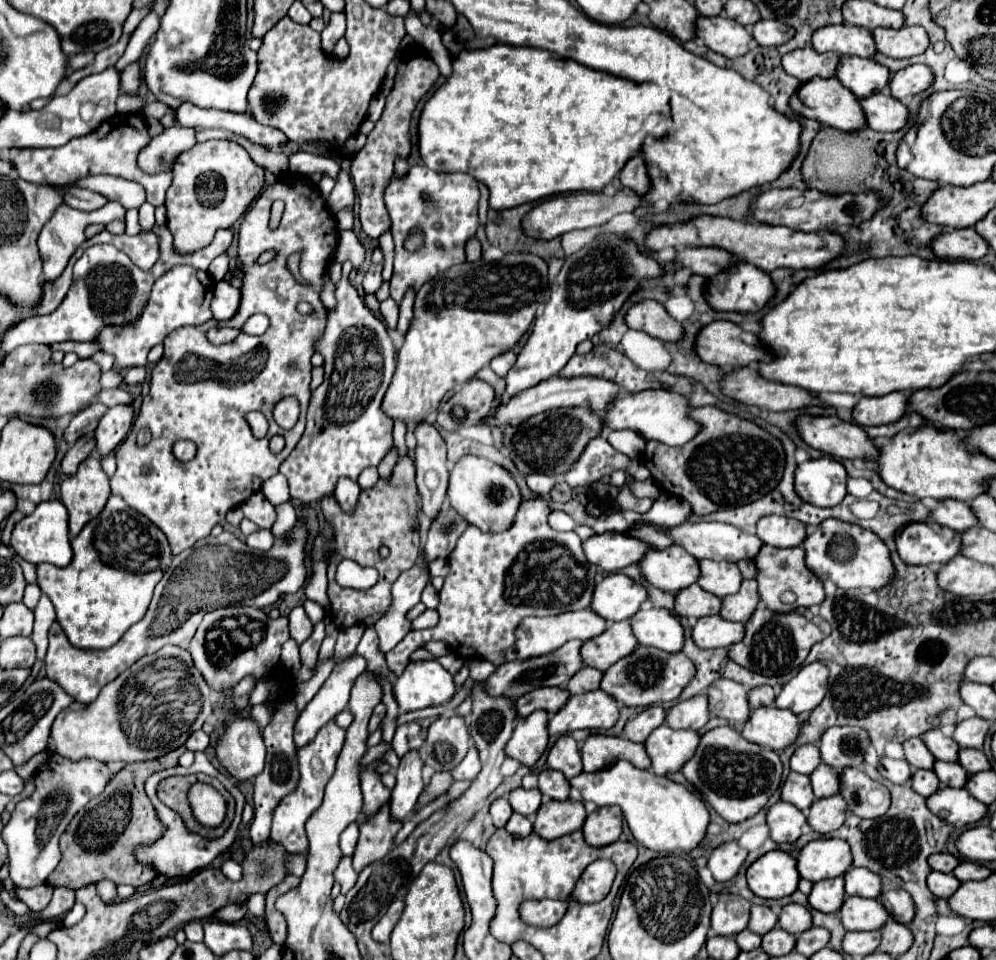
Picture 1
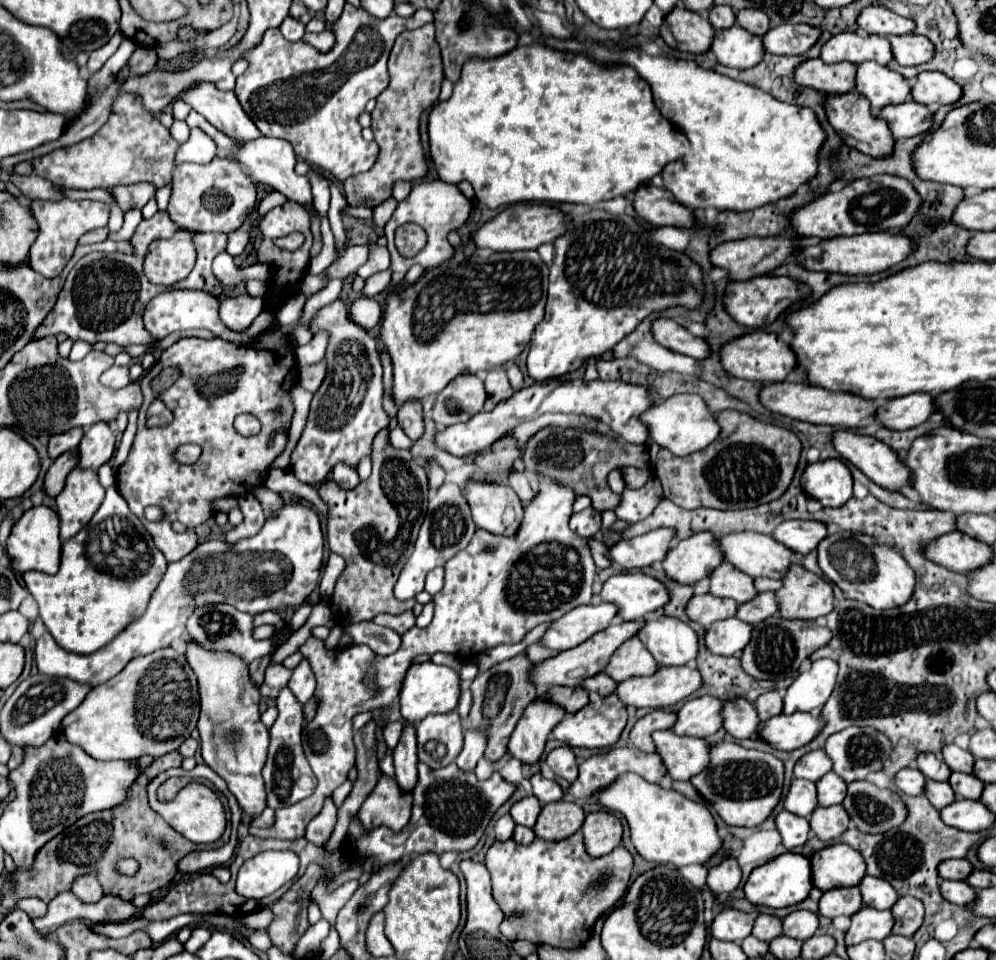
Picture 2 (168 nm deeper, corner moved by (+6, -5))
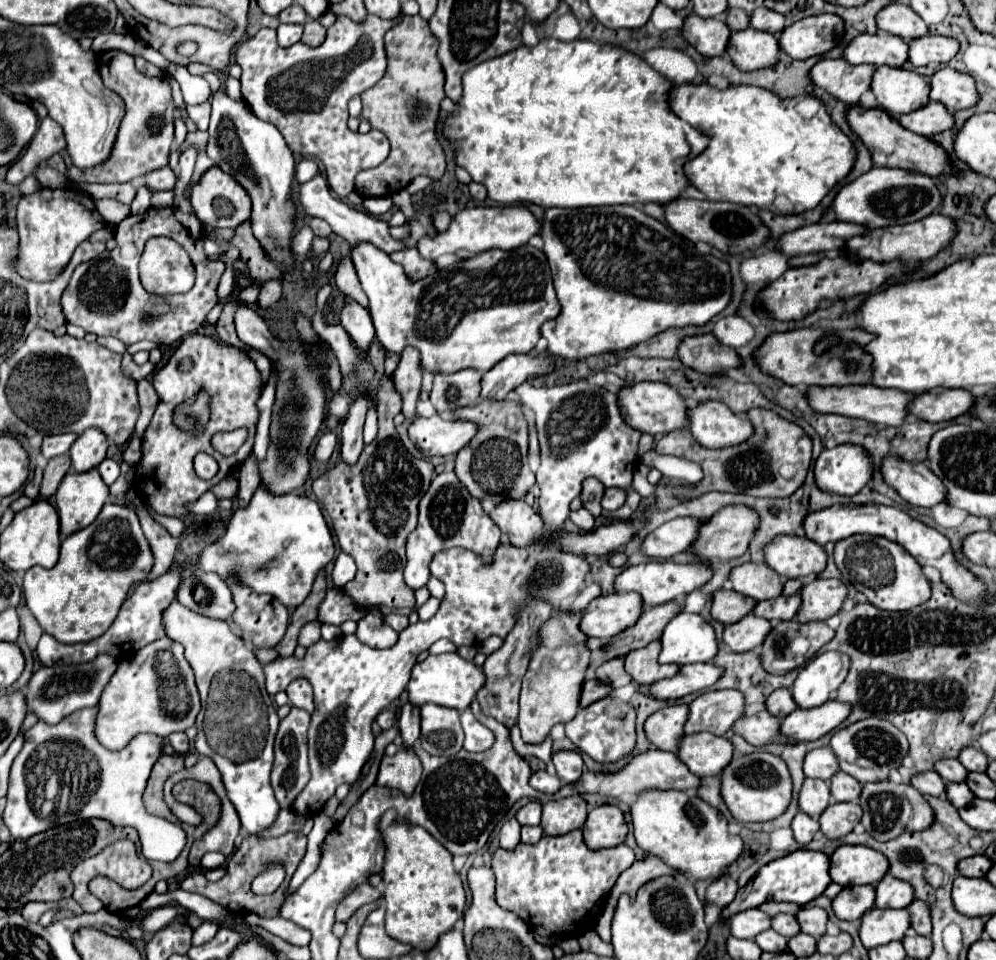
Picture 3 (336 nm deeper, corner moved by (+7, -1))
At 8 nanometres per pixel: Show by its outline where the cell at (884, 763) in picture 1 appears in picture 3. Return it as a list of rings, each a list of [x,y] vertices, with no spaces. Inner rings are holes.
[[[933,770],[929,772],[919,772],[911,778],[911,786],[915,790],[919,790],[921,794],[931,794],[931,796],[941,796],[945,794],[945,782],[941,780],[941,776]]]

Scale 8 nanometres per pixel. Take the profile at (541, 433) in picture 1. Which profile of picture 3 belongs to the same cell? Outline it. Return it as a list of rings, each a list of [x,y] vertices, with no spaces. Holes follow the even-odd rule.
[[[587,478],[583,480],[583,492],[581,492],[581,500],[583,506],[593,514],[599,516],[601,514],[601,498],[603,498],[605,486],[597,480],[597,478]]]

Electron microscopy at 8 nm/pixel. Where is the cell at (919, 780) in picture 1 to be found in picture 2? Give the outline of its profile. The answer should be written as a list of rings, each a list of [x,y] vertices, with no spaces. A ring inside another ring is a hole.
[[[928,782],[924,796],[928,796],[932,806],[936,806],[938,810],[950,806],[956,800],[956,794],[948,782]]]

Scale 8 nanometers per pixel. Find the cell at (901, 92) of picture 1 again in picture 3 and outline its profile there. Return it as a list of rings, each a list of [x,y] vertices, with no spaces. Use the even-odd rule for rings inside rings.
[[[945,66],[931,76],[929,98],[945,104],[947,110],[953,112],[971,108],[979,100],[979,94],[975,88],[975,80],[969,74]]]

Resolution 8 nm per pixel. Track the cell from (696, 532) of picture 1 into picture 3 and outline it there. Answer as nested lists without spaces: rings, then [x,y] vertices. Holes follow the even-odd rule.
[[[775,536],[763,546],[765,564],[771,566],[781,578],[805,578],[819,574],[825,568],[823,546],[805,536]]]

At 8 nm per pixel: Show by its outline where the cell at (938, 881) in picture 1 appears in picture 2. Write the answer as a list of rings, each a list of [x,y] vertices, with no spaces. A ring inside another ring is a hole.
[[[942,880],[940,890],[948,902],[964,906],[964,908],[972,906],[978,896],[976,890],[968,882],[960,882],[960,880]]]

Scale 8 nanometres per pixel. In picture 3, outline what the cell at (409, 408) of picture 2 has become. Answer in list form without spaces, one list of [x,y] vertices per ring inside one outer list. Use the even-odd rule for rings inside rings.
[[[405,348],[401,354],[401,362],[393,372],[393,384],[403,400],[403,416],[407,420],[415,418],[415,406],[421,392],[421,366],[419,352],[415,348]]]

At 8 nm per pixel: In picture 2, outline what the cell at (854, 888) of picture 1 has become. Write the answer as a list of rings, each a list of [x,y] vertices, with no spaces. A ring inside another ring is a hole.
[[[866,876],[864,882],[860,882],[860,892],[864,894],[864,904],[876,910],[890,910],[900,898],[894,886],[876,876]]]

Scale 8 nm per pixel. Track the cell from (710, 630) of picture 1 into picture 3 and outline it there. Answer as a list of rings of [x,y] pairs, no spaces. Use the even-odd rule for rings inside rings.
[[[747,614],[735,624],[725,626],[723,644],[731,646],[735,652],[747,652],[763,644],[765,634],[771,630],[771,622],[753,614]]]

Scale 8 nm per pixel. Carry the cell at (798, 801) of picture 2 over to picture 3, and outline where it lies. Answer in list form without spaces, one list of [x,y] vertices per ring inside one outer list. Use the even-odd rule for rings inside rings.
[[[805,778],[799,790],[799,810],[809,814],[811,818],[819,818],[821,812],[829,806],[829,798],[831,798],[831,792],[825,780]]]

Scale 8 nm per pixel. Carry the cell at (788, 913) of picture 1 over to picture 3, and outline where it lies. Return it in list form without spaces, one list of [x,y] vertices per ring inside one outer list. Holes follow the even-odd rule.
[[[801,908],[795,914],[795,918],[797,918],[803,934],[809,934],[813,938],[821,938],[825,934],[827,912],[823,908]]]

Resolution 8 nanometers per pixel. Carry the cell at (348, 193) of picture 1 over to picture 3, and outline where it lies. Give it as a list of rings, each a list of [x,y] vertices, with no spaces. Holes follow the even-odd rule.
[[[369,197],[363,201],[364,209],[374,215],[380,216],[389,211],[393,206],[391,197]]]

